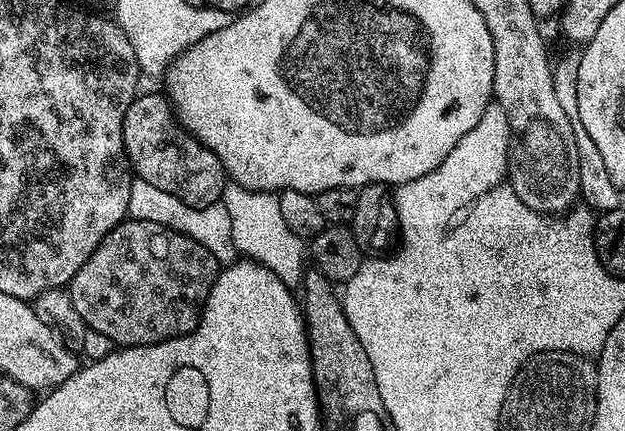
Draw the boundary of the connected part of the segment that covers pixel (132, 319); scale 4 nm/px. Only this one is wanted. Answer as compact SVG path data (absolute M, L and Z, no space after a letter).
M124 219L120 225L113 227L113 231L109 231L105 235L105 239L101 239L101 243L93 251L93 255L89 255L89 259L80 267L77 275L73 275L73 279L69 283L69 292L77 315L81 315L81 319L85 319L87 328L92 334L97 335L97 333L100 333L101 336L108 337L111 341L116 341L116 346L119 347L156 345L162 341L168 341L171 337L184 337L185 334L195 330L199 322L199 316L203 314L203 306L207 304L209 291L213 287L215 278L219 275L220 268L219 262L215 260L213 255L209 255L209 251L205 251L205 247L201 247L201 243L189 239L185 234L173 231L161 223Z

